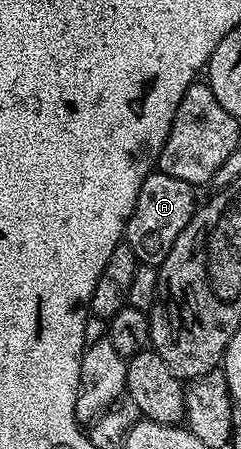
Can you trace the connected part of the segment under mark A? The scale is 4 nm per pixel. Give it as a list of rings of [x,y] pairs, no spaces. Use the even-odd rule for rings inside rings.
[[[158,169],[145,177],[145,185],[141,185],[141,193],[137,193],[137,205],[133,205],[133,213],[129,217],[125,232],[125,242],[129,249],[133,249],[140,264],[158,268],[159,264],[165,261],[165,257],[169,257],[173,241],[181,237],[185,225],[189,225],[189,221],[195,216],[195,191],[192,184],[177,177],[169,177]]]

